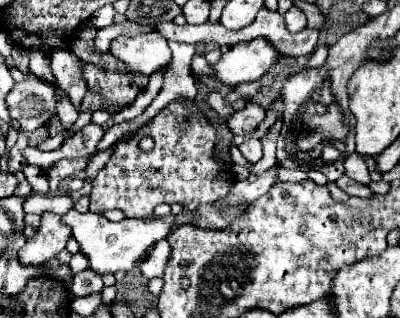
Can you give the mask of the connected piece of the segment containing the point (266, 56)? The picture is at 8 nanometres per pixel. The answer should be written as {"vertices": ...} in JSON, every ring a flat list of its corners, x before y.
{"vertices":[[253,39,231,47,221,59,211,65,211,79,227,87,237,87,241,83,251,83,261,79,271,65,277,61,279,53,265,39]]}

